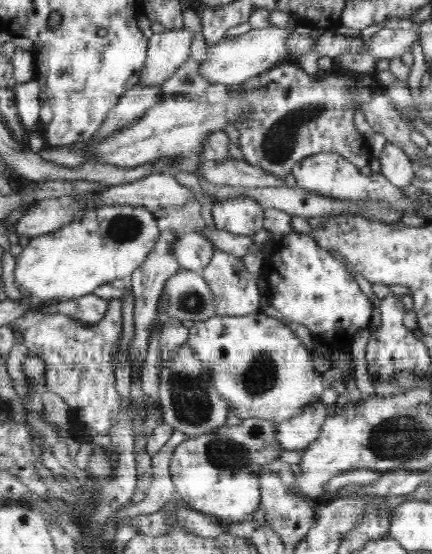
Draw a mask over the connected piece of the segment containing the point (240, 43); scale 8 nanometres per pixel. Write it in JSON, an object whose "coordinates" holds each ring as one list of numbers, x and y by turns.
{"coordinates":[[274,24,265,28,254,28,245,34,234,37,225,37,222,41,210,45,206,49,206,59,199,65,204,78,214,83,222,83,227,86,239,85,248,81,250,77,260,75,272,67,281,64,288,57,286,41,290,37,292,29,280,28]]}

